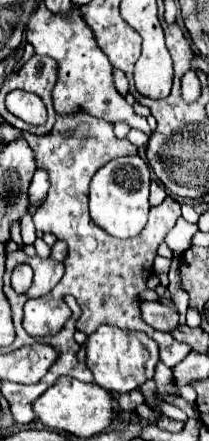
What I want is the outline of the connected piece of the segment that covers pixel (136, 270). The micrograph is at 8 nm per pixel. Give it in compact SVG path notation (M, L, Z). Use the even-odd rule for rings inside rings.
M83 111L57 115L53 129L47 135L33 135L31 131L17 129L19 137L23 137L31 147L35 147L35 163L37 169L45 169L49 175L49 195L45 203L33 213L33 221L37 231L53 233L57 239L69 245L69 255L63 261L65 275L55 285L57 293L71 293L81 305L81 319L77 321L77 329L91 335L99 325L117 325L123 329L139 329L145 331L159 345L159 357L167 367L173 367L183 359L191 349L185 343L173 339L171 333L157 331L149 327L141 317L141 291L147 291L147 279L153 273L153 259L157 255L157 247L165 239L165 235L175 227L177 217L181 215L179 201L167 197L161 205L151 207L149 223L145 229L133 239L117 239L107 235L101 227L97 227L87 209L87 193L89 181L93 173L103 167L107 161L123 155L137 155L137 147L129 143L127 138L117 139L113 133L113 123L105 119L97 119L85 115Z

